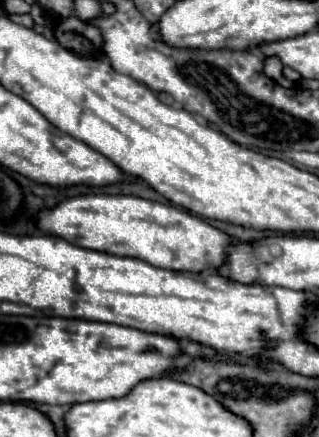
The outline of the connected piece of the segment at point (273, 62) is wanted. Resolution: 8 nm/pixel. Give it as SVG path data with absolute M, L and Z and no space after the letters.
M276 57L266 59L266 63L264 63L264 73L266 73L270 79L278 81L278 79L282 77L282 63L280 63Z

